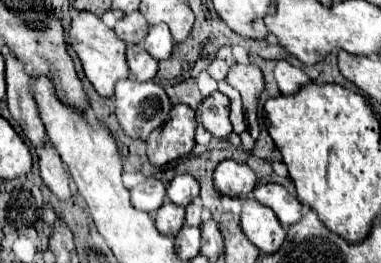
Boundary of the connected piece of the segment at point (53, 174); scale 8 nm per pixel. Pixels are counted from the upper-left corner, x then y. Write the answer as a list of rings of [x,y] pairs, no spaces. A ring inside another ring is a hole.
[[[43,144],[41,148],[37,148],[37,156],[39,156],[39,168],[41,168],[43,182],[61,200],[71,200],[71,190],[69,190],[71,178],[63,166],[59,154],[53,150],[53,146]]]

